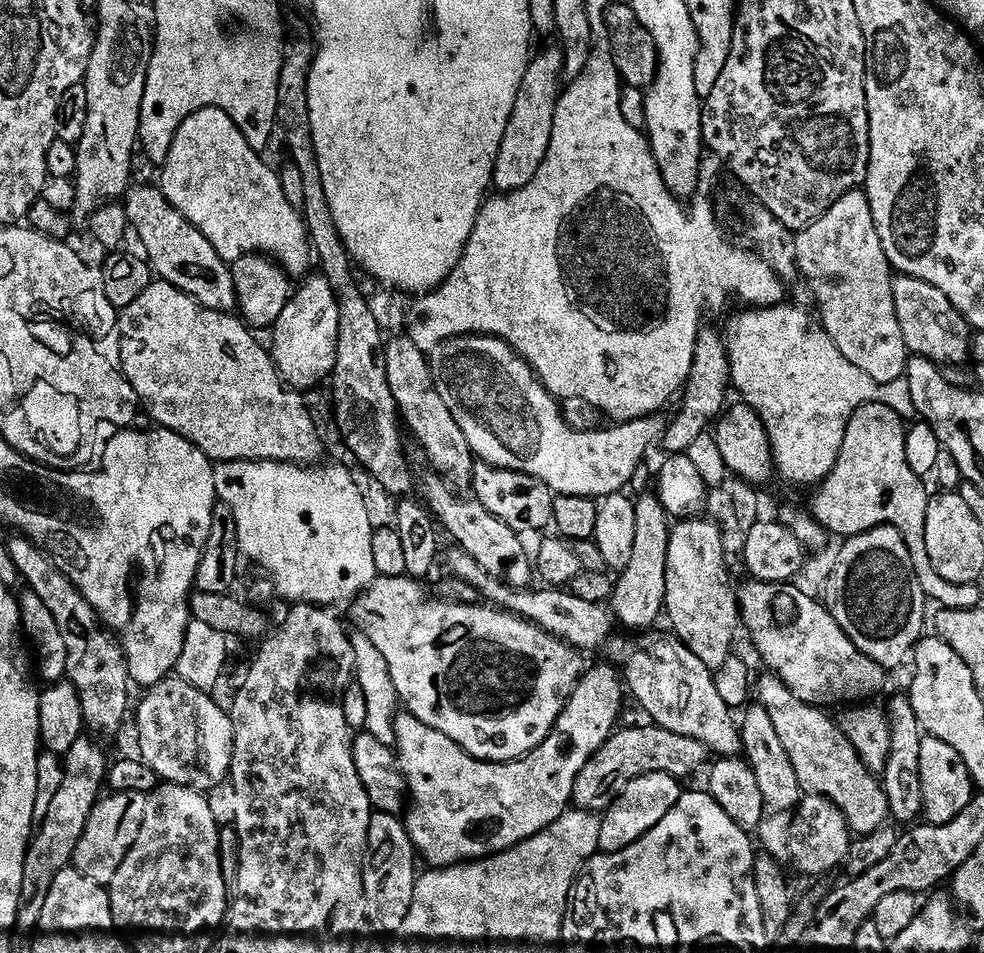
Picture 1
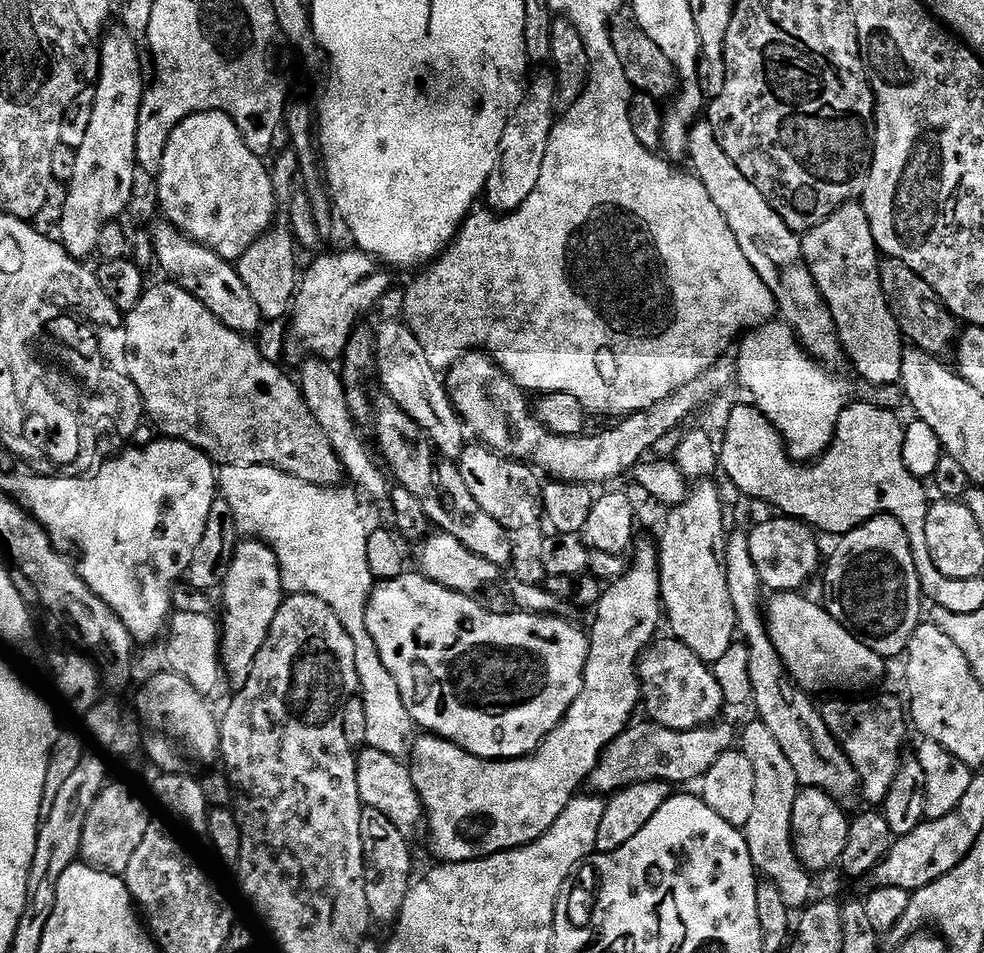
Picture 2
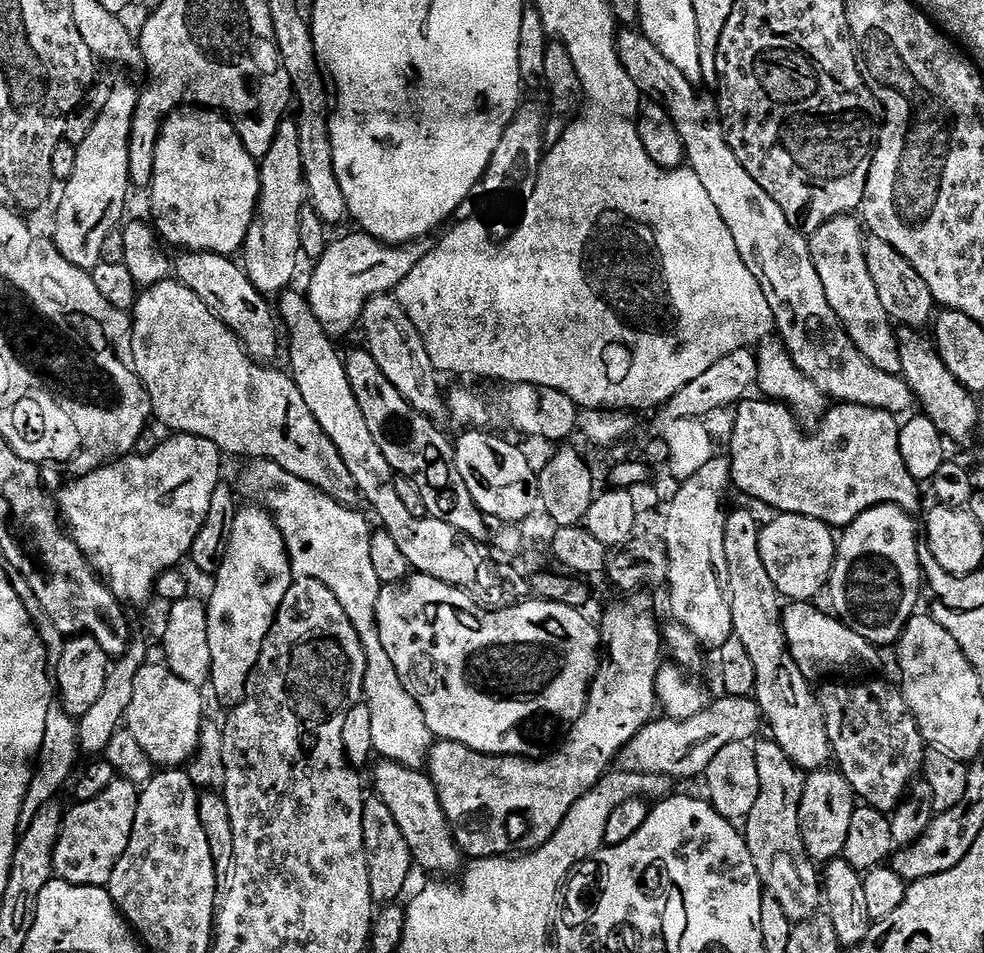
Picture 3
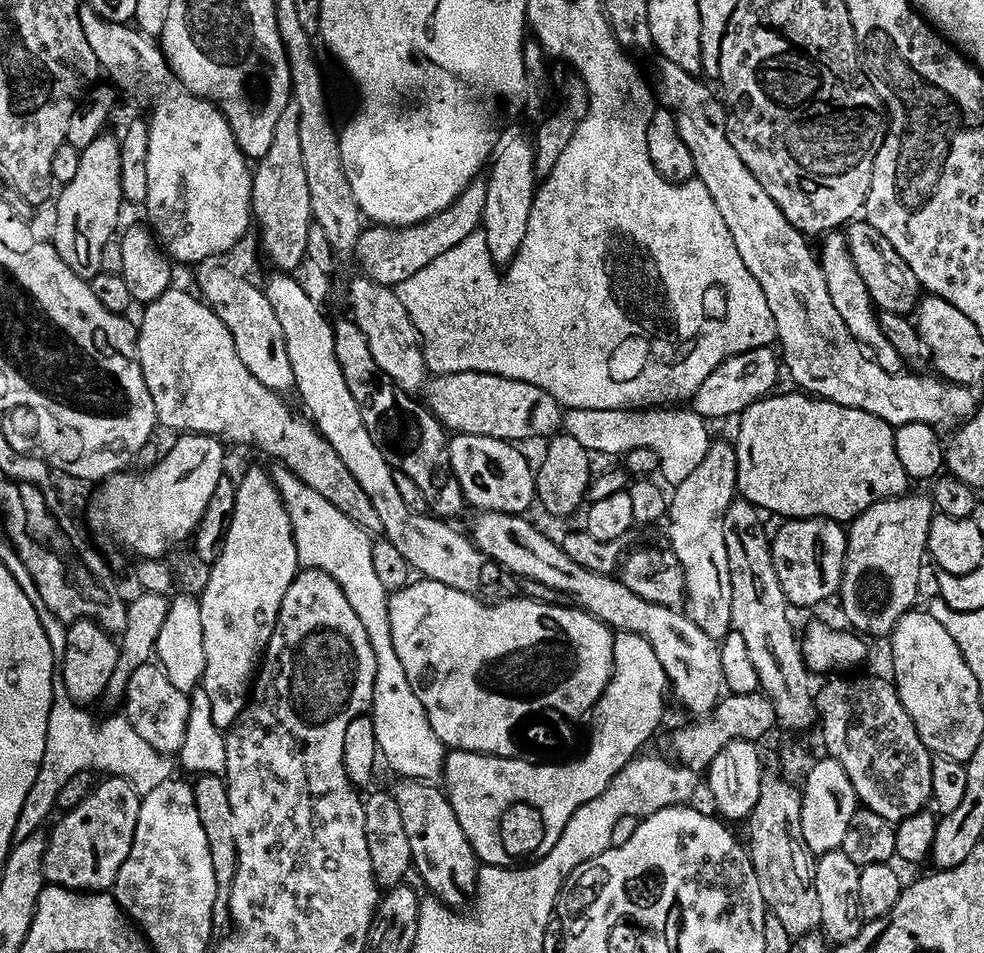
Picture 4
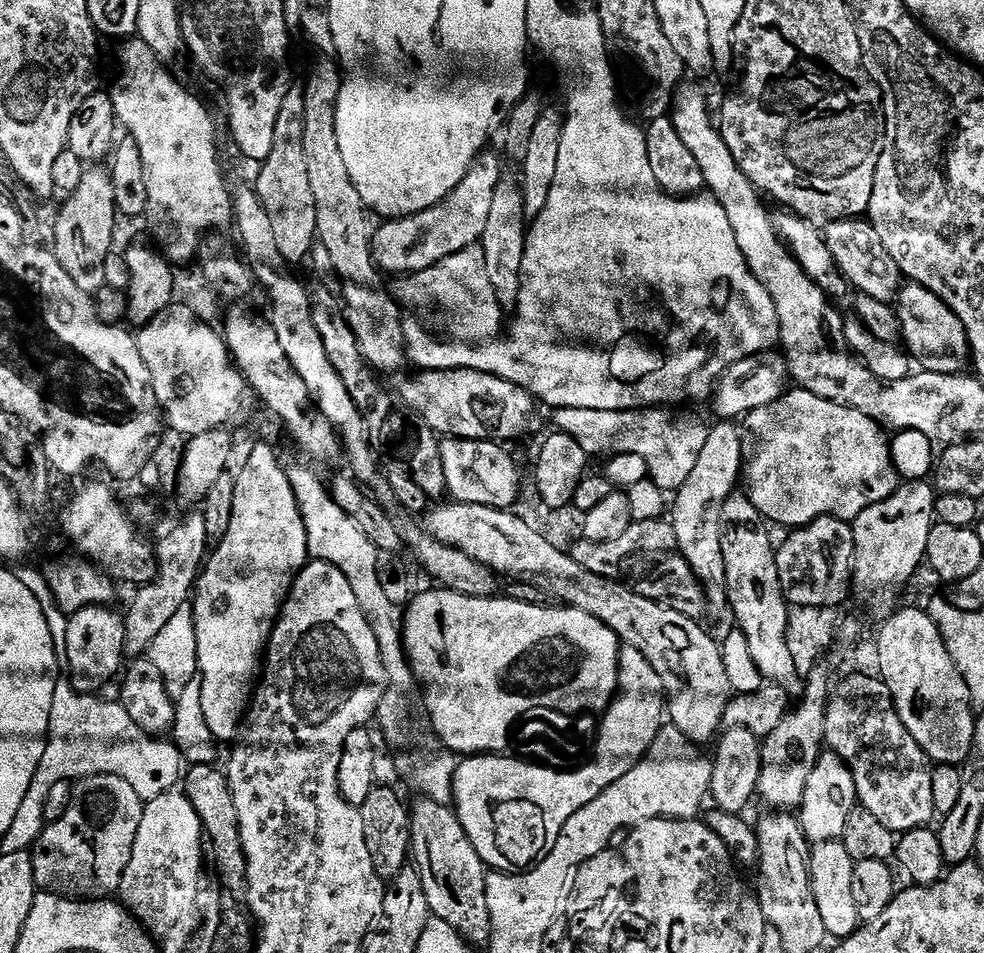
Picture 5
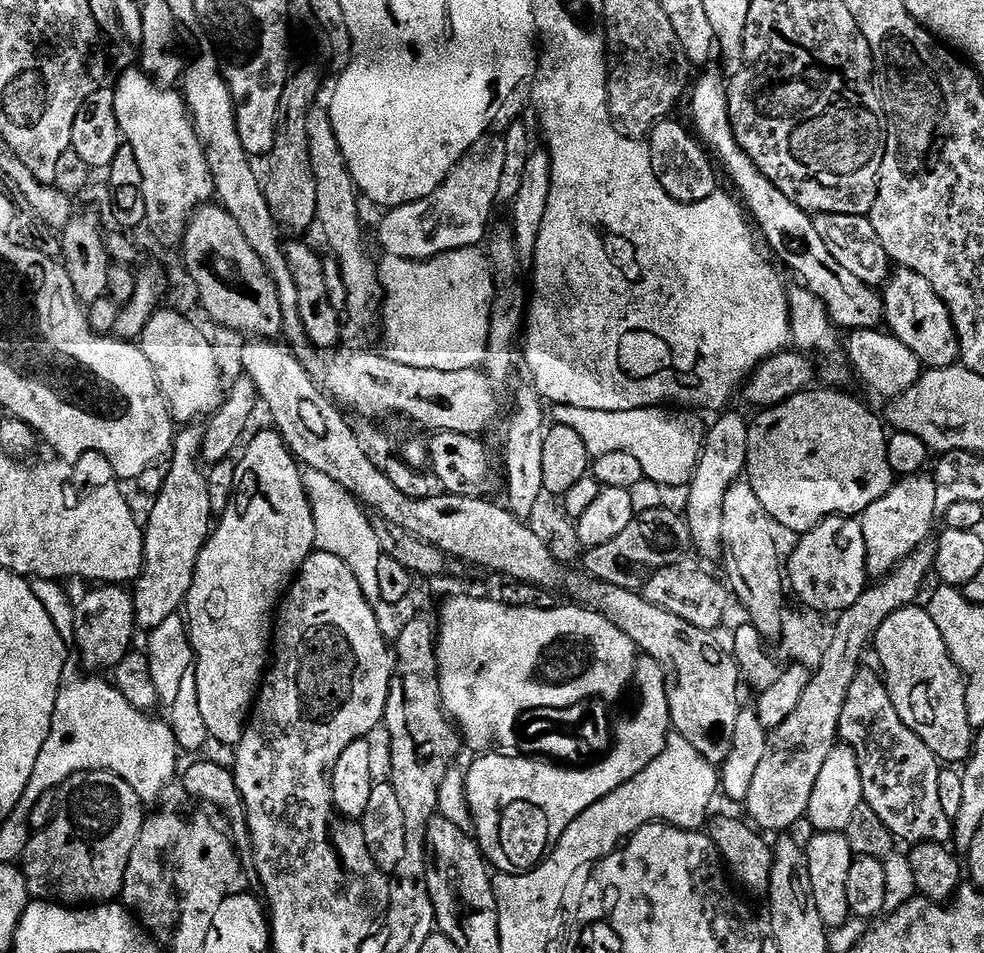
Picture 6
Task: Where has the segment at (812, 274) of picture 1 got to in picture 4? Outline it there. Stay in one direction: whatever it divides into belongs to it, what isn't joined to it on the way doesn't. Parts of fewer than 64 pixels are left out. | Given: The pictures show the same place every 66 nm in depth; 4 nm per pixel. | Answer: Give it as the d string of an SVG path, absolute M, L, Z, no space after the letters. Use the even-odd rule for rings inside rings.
M840 230L829 232L823 237L822 243L824 245L818 248L818 259L826 274L826 286L830 286L830 298L834 298L834 307L838 314L842 314L842 322L846 322L850 334L854 334L856 341L864 345L876 363L882 366L882 370L895 376L901 375L905 371L906 362L898 354L898 350L894 350L894 346L886 342L886 334L882 334L878 309L872 303L870 290L866 290L866 282L862 282L858 274L858 266L852 257L851 248L848 247L847 235Z

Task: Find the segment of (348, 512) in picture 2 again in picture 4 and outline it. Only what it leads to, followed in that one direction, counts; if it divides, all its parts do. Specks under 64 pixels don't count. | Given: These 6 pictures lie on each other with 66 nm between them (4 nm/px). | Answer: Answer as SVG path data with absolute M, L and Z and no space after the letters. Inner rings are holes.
M276 466L271 469L271 473L272 481L276 483L276 489L282 494L282 502L288 507L288 513L292 519L292 529L301 565L313 572L330 574L330 578L334 578L342 586L350 606L354 606L354 614L358 614L358 619L361 620L370 638L370 646L374 650L374 662L378 662L370 715L374 722L374 734L378 738L383 763L385 760L404 780L419 780L422 784L431 785L443 781L444 764L448 760L449 749L444 747L438 734L434 734L434 726L430 726L430 718L422 702L418 702L418 694L414 694L414 686L410 686L410 678L406 678L406 670L402 666L402 661L398 659L398 650L394 650L394 633L390 630L390 606L388 605L390 593L384 589L378 573L374 571L373 537L363 532L346 514L342 514L338 506L330 506L330 502L326 502L326 498L322 498L318 490L310 490L310 486L303 484L290 469Z

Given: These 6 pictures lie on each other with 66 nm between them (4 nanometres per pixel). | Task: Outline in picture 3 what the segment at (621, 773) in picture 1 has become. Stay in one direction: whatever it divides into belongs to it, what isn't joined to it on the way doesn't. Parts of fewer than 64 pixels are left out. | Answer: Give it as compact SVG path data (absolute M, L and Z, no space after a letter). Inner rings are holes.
M727 694L721 697L721 700L713 699L702 714L689 720L652 719L621 750L619 771L643 776L667 776L672 782L688 780L691 776L703 777L720 750L731 744L755 741L760 736L760 728L762 732L762 717L755 699Z

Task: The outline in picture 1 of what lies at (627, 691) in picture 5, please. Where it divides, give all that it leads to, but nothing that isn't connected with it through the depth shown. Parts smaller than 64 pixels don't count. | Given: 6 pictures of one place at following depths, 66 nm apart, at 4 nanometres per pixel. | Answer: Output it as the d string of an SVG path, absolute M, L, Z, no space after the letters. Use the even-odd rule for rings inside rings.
M655 494L639 497L636 500L636 517L634 518L634 554L630 554L630 562L619 573L619 578L615 581L611 599L610 611L617 621L620 620L628 628L640 628L636 630L648 630L653 627L656 619L661 619L665 611L664 599L666 598L666 554L670 546L670 517L662 506L660 497ZM608 664L588 669L591 675L583 688L575 691L576 697L564 716L559 715L559 729L555 735L525 763L508 760L504 764L494 764L491 760L479 760L462 750L458 742L446 738L446 734L426 726L426 722L412 716L411 712L404 710L397 715L394 751L400 760L406 796L410 801L406 808L406 827L417 853L423 859L425 856L432 868L450 868L454 864L483 860L486 856L505 852L507 848L538 835L563 812L569 811L574 782L582 766L586 766L592 755L617 731L624 696L626 700L626 684L617 669L615 672Z

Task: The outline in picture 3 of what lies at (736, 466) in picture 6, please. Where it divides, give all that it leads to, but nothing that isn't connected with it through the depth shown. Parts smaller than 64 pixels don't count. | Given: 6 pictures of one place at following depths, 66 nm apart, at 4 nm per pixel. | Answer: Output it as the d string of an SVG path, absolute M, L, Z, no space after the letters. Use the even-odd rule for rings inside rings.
M714 458L694 474L694 478L683 481L680 488L670 498L669 521L666 525L665 544L668 547L669 576L667 592L672 599L672 617L675 623L686 626L701 646L708 650L718 650L728 640L733 639L732 595L730 594L730 566L726 562L726 522L729 509L724 508L728 500L728 488L733 487L732 466L727 459Z

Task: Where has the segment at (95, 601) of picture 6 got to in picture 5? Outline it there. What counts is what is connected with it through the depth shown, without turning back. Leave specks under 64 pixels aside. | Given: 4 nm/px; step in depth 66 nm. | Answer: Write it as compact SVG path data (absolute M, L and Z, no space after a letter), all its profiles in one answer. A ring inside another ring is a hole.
M99 604L83 608L68 616L66 646L62 649L62 656L66 661L67 675L77 692L81 694L99 693L101 691L99 688L106 687L115 676L117 679L125 663L124 618L119 611L116 613L114 609L115 607Z

